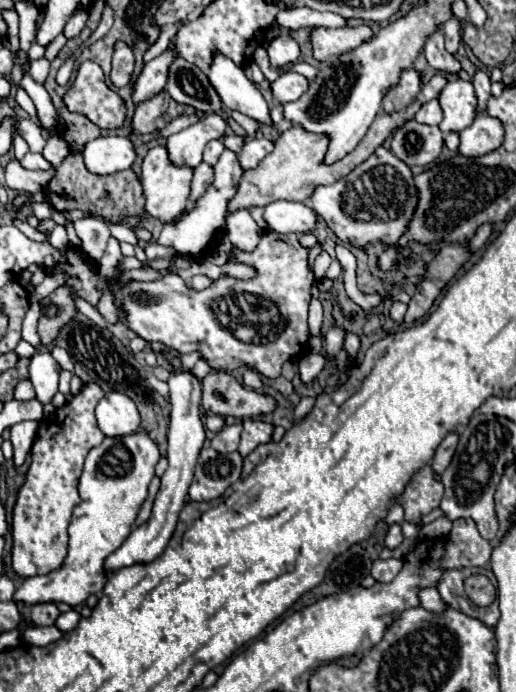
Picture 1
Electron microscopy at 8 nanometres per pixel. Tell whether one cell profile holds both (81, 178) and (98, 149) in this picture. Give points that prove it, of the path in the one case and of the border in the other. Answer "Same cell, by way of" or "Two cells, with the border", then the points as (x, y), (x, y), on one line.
Two cells, with the border (81, 151), (86, 168), (94, 174), (115, 174), (132, 167)

